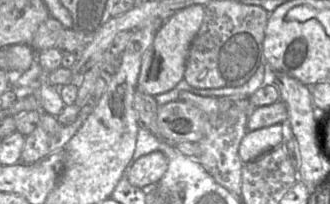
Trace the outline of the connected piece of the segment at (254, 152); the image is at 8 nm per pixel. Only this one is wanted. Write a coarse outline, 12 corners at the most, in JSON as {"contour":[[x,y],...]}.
{"contour":[[282,125],[248,131],[239,146],[243,163],[283,142]]}

